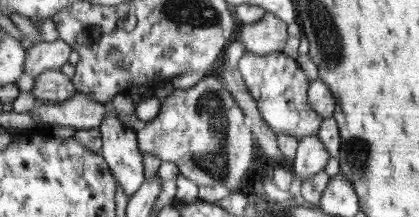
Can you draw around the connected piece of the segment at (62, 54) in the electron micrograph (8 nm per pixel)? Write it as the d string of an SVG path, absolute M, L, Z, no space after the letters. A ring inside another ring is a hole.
M60 38L53 42L31 44L27 49L26 72L36 77L45 71L62 70L71 51L71 46Z

